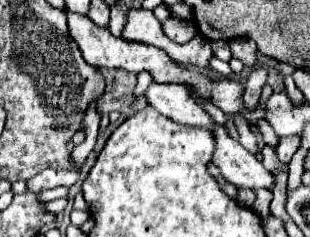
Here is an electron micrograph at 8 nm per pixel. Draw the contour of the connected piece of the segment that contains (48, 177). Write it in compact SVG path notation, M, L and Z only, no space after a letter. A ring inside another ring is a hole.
M45 169L27 181L27 189L33 193L41 193L41 191L47 191L47 189L53 189L59 185L71 187L77 179L79 179L79 171L75 171L75 169L69 169L69 171Z

